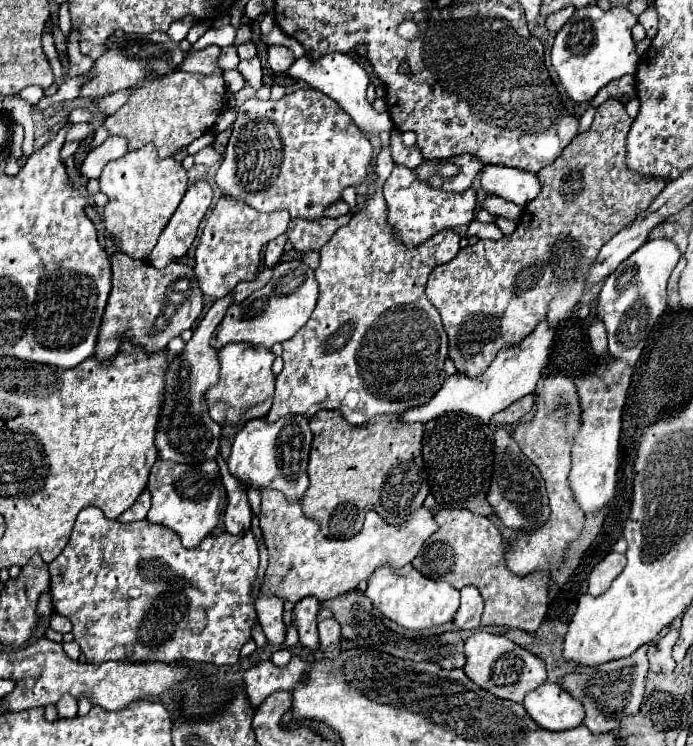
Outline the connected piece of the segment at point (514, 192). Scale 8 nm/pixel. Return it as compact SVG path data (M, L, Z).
M486 166L482 172L482 188L490 194L512 200L520 208L534 200L542 190L538 174L508 166Z

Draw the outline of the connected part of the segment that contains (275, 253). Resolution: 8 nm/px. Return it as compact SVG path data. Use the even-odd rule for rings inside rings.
M282 234L278 236L276 240L272 240L268 246L266 246L266 252L264 252L264 266L270 268L270 266L276 266L284 254L284 244L286 244L288 236Z

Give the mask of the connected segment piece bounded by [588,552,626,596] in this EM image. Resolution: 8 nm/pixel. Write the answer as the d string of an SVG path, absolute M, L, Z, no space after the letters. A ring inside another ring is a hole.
M610 552L602 562L598 562L594 566L594 570L590 572L588 578L588 592L592 596L600 596L610 584L612 580L624 570L626 566L626 556L618 554L618 552Z

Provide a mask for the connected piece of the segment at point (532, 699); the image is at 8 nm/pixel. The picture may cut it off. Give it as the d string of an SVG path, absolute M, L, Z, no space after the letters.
M552 682L532 690L524 700L524 708L538 726L548 730L578 728L584 722L582 702Z

